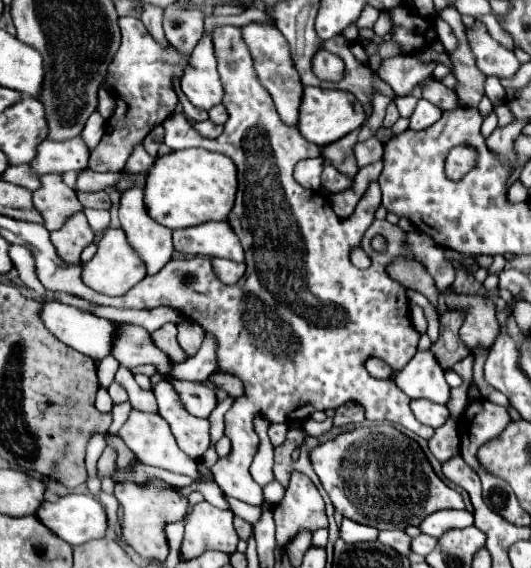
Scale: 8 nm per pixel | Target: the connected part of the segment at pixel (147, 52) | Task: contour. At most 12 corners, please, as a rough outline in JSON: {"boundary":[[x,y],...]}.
{"boundary":[[137,17],[107,73],[115,117],[89,169],[123,171],[135,143],[175,111],[189,55]]}

